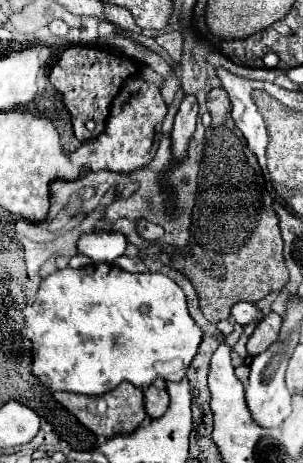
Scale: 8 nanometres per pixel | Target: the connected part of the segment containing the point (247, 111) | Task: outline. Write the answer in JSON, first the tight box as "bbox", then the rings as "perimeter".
{"bbox":[217,66,267,170],"perimeter":[[[217,66],[217,78],[221,80],[223,88],[227,90],[233,110],[231,116],[243,136],[247,138],[249,148],[257,154],[261,168],[265,170],[267,162],[267,126],[263,126],[263,116],[259,114],[259,108],[253,102],[253,90],[261,88],[265,90],[267,82],[261,80],[249,80],[249,78],[239,78],[237,74],[231,74],[229,70],[223,70]]]}

